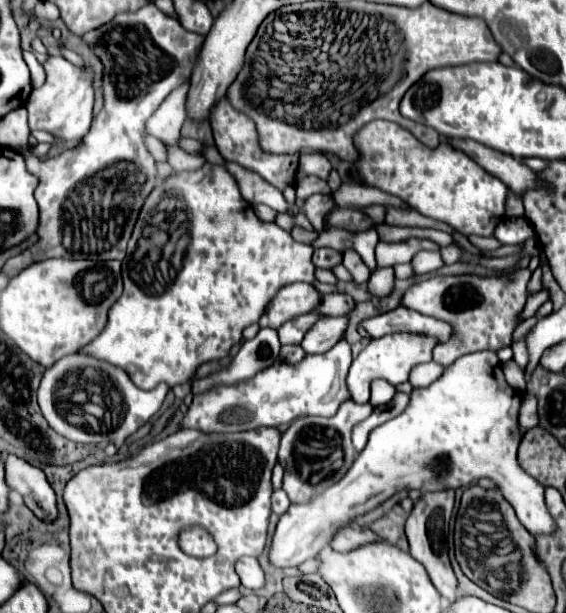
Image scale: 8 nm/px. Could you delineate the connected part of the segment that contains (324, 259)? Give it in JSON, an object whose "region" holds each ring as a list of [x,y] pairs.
{"region":[[[315,249],[313,263],[321,269],[333,269],[335,265],[343,263],[343,255],[339,251],[333,251],[333,249]]]}

